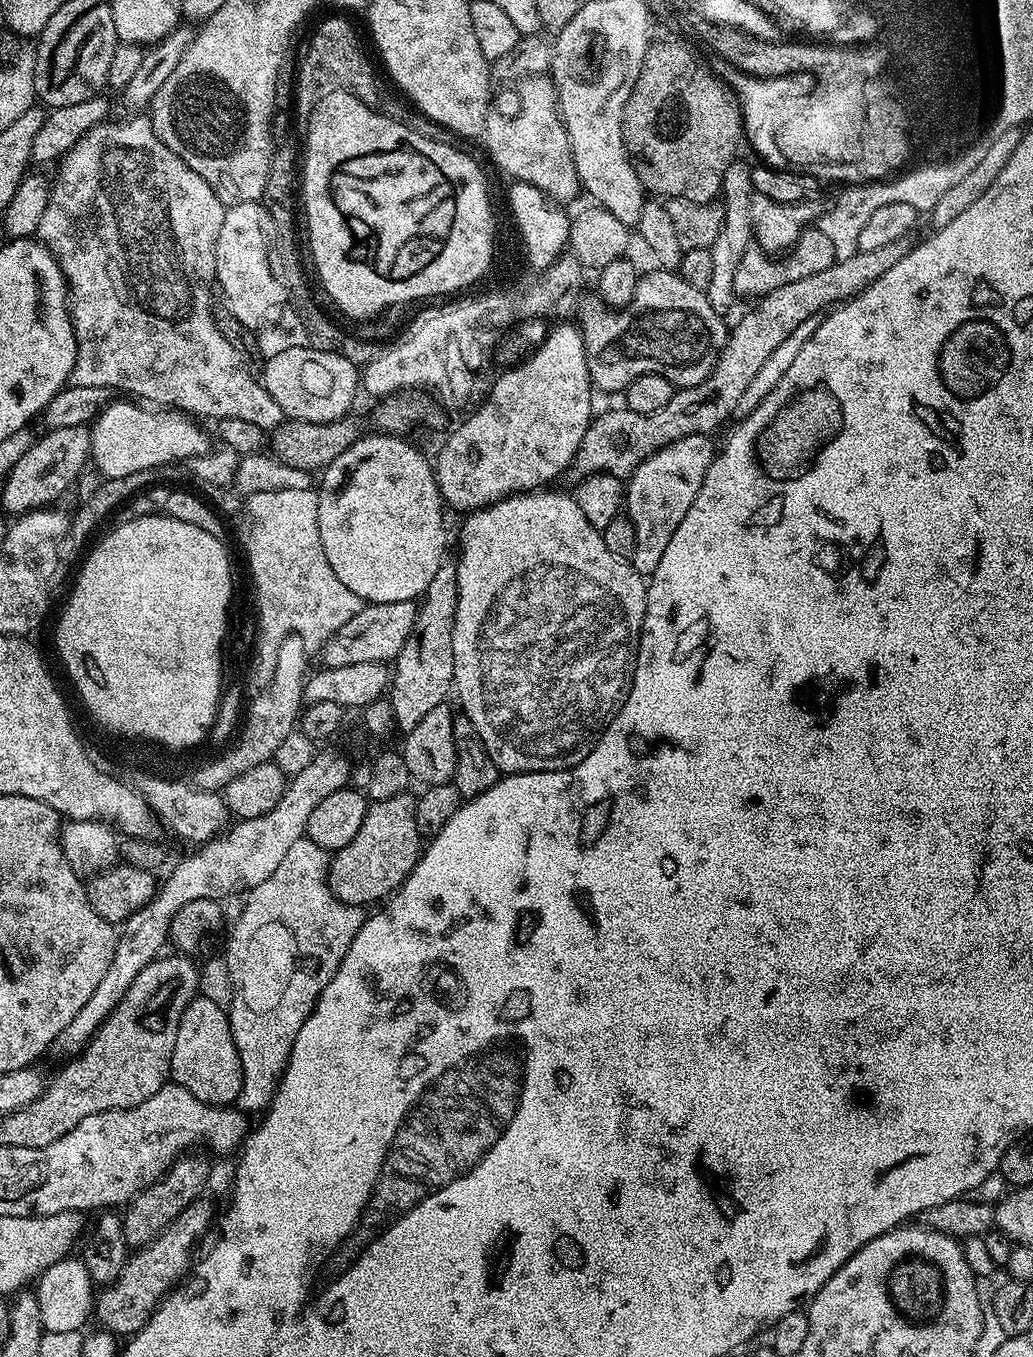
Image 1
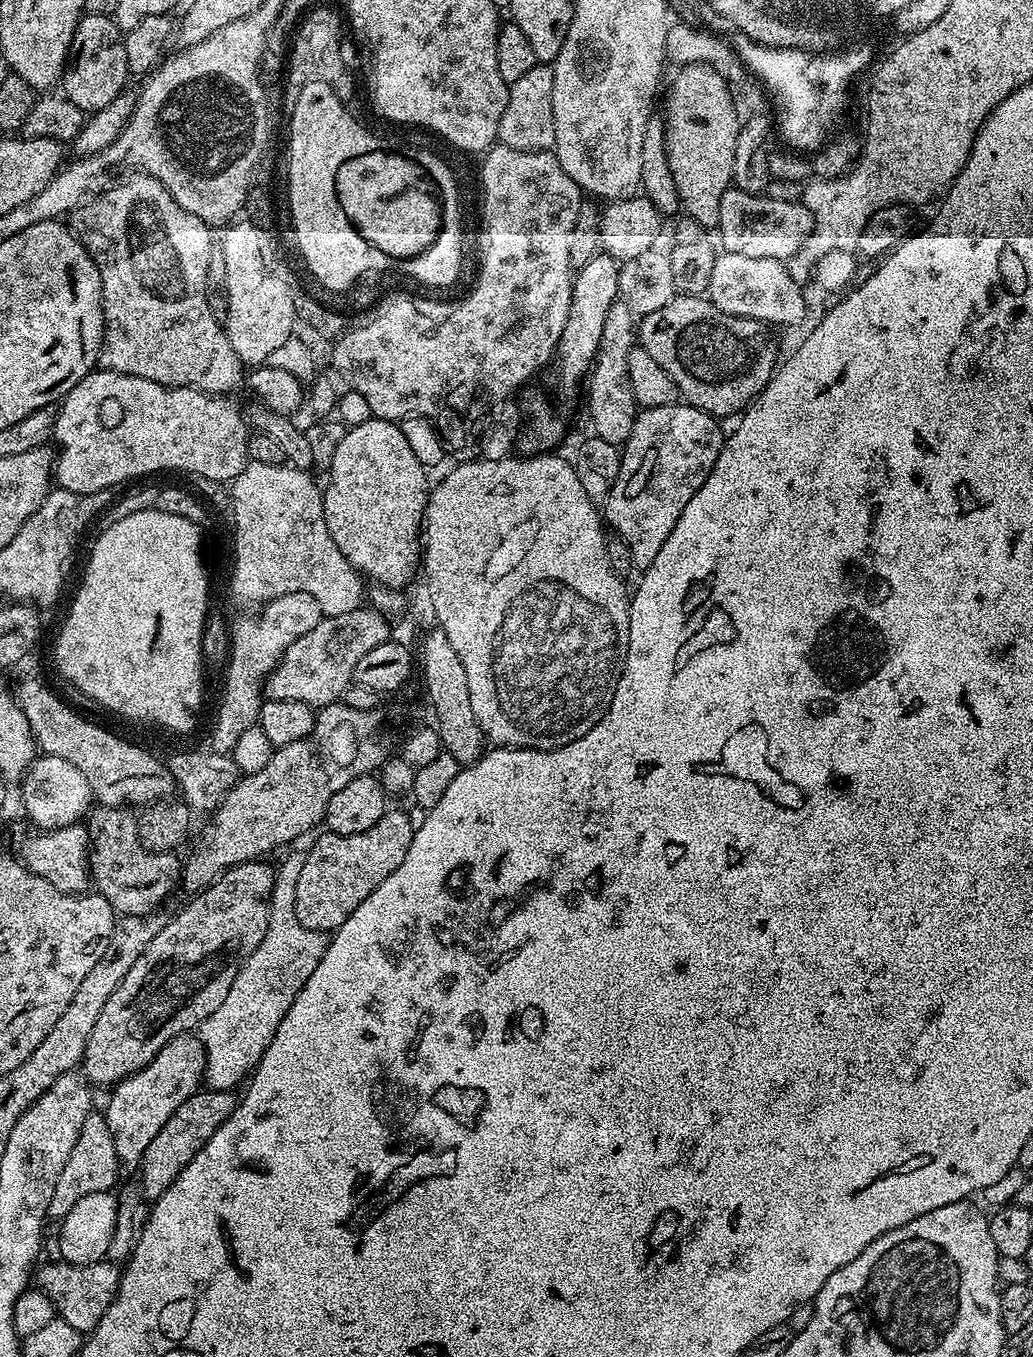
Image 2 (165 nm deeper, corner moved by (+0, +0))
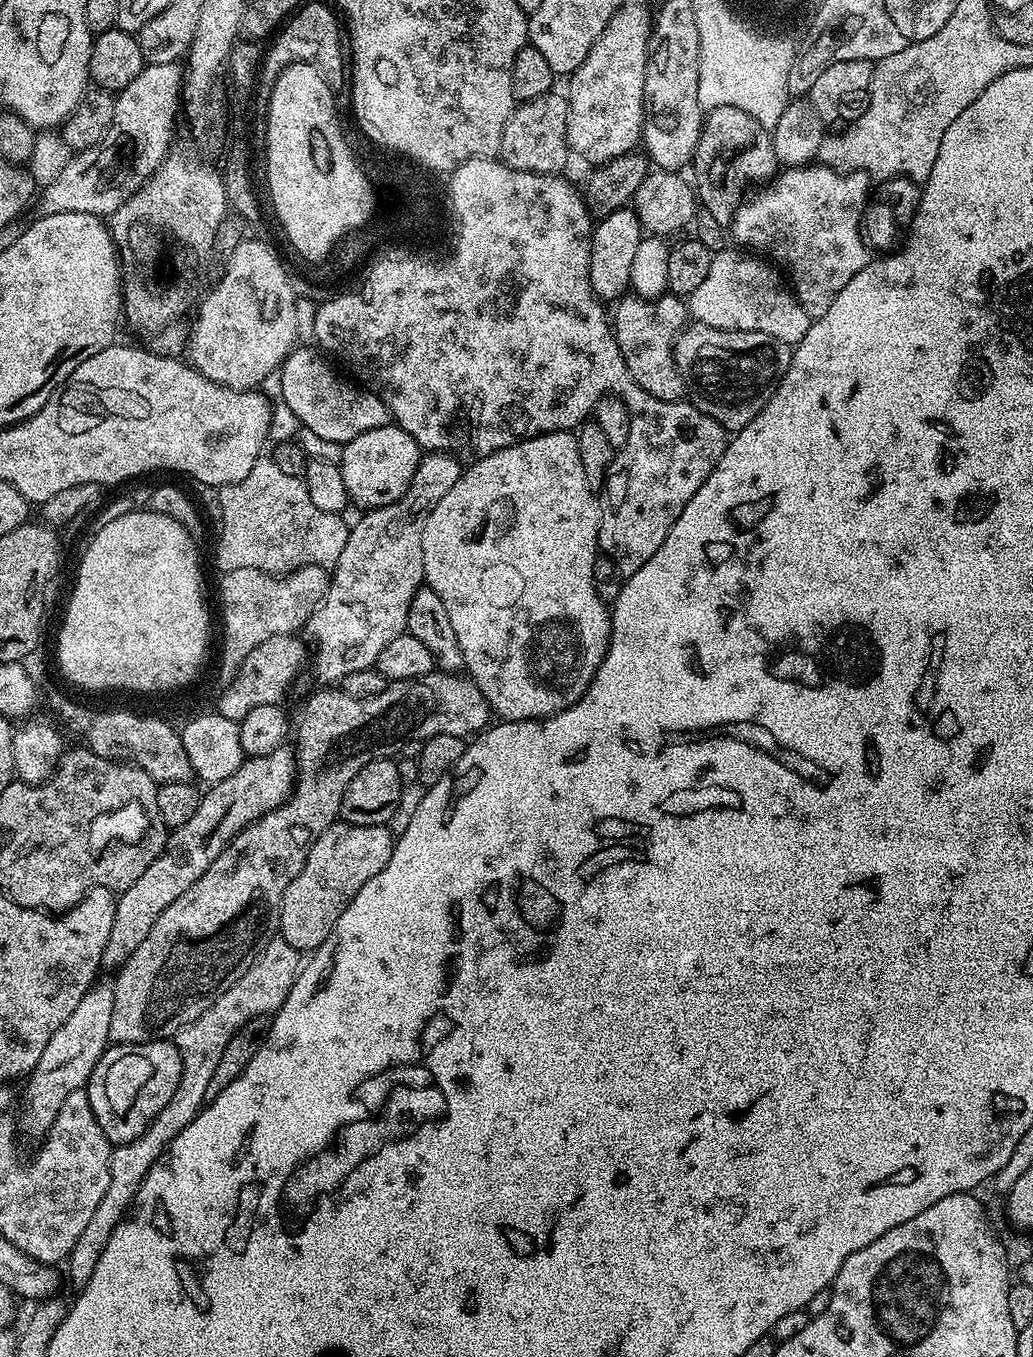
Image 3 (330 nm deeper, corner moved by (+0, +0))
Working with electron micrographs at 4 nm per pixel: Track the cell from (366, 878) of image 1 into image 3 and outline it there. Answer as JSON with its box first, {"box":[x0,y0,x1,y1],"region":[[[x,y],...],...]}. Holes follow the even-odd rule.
{"box":[279,822,394,954],"region":[[[337,822],[331,824],[312,844],[310,854],[306,854],[306,866],[298,870],[296,877],[286,886],[280,903],[279,939],[290,942],[301,954],[311,953],[334,930],[342,910],[350,906],[354,894],[374,878],[390,862],[394,832],[391,827],[358,826]]]}

